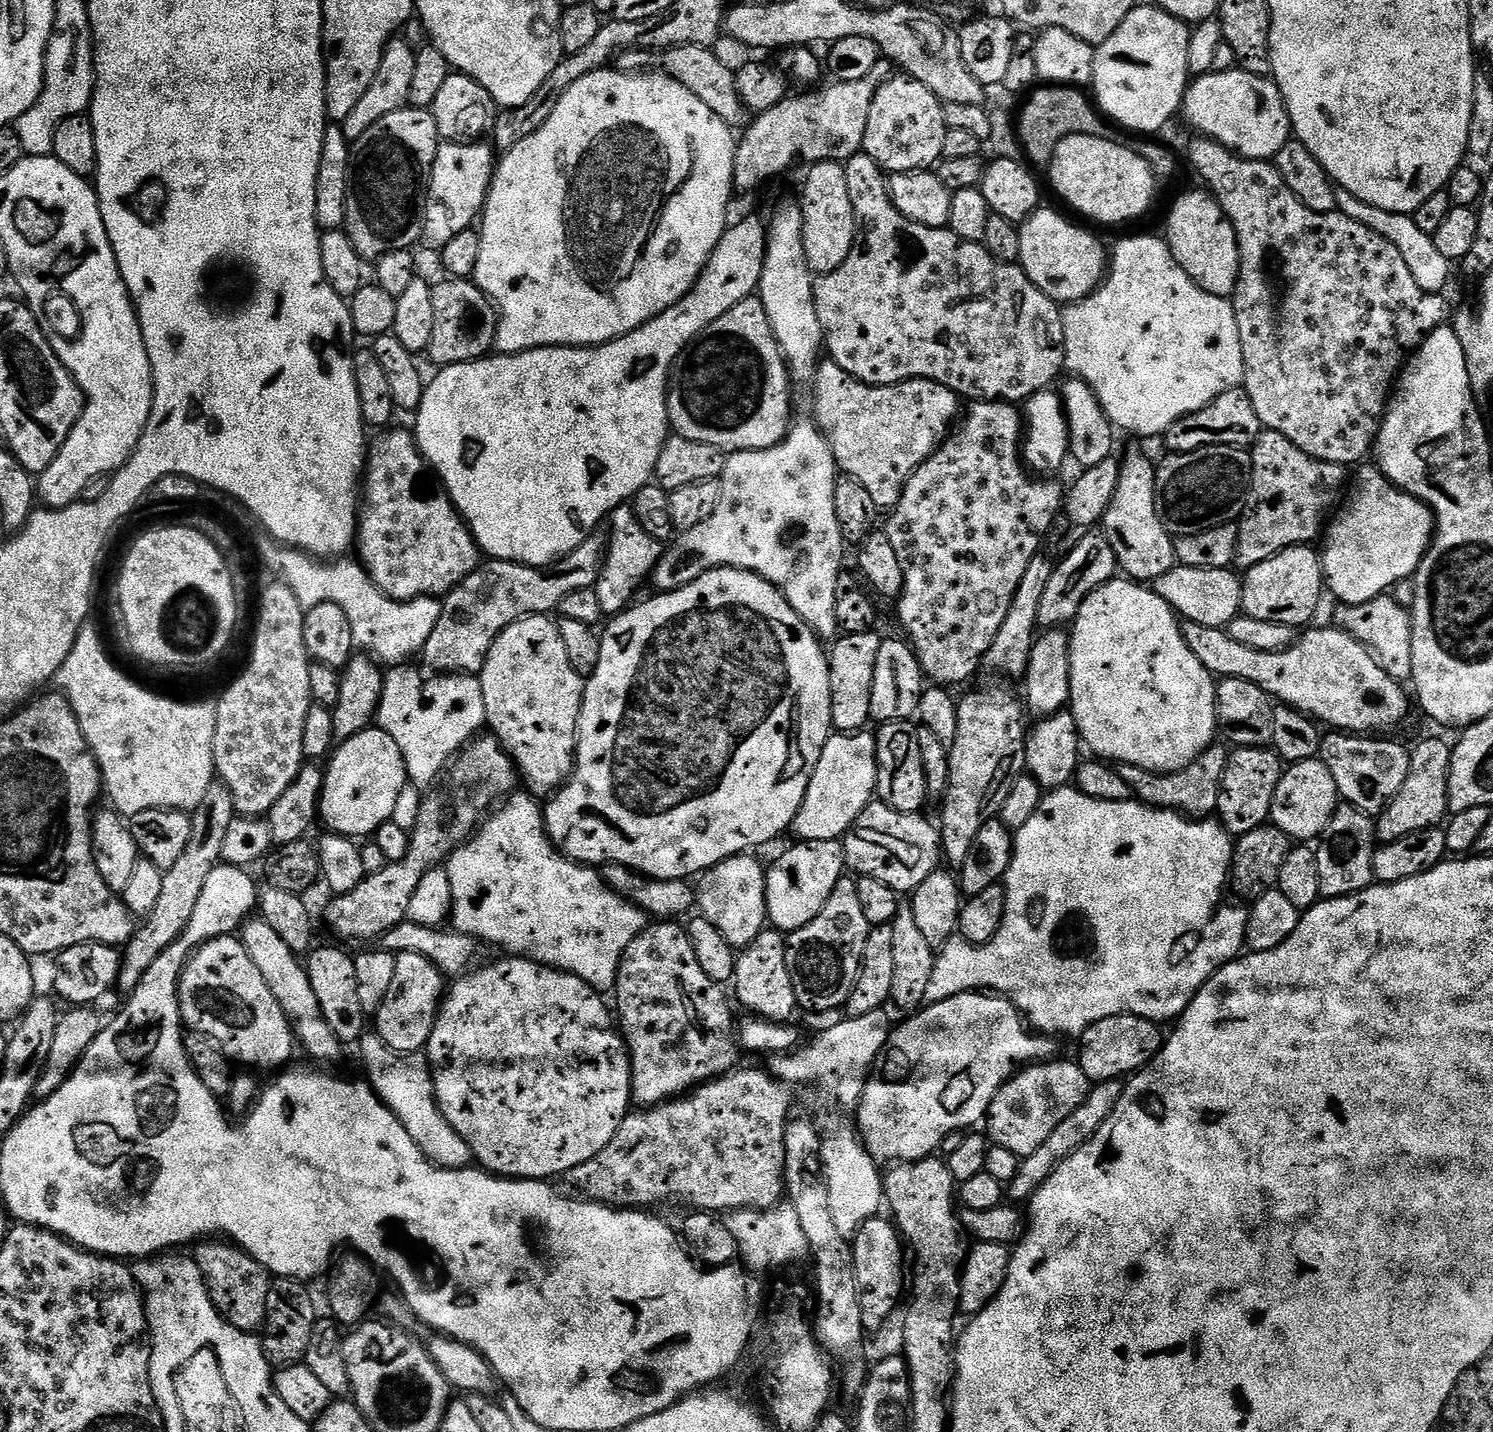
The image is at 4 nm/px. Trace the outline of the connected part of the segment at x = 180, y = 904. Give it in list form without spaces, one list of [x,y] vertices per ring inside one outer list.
[[[213,782],[206,790],[206,798],[191,813],[192,825],[190,826],[190,842],[186,851],[180,855],[174,866],[163,869],[162,891],[158,902],[154,902],[154,910],[143,921],[142,927],[136,935],[123,945],[120,958],[120,976],[116,979],[116,988],[130,994],[142,982],[142,976],[166,950],[186,930],[186,922],[194,914],[194,905],[202,895],[202,886],[206,886],[206,878],[210,878],[210,870],[214,870],[221,863],[223,854],[222,846],[225,845],[226,834],[229,827],[238,816],[230,790],[219,782]]]

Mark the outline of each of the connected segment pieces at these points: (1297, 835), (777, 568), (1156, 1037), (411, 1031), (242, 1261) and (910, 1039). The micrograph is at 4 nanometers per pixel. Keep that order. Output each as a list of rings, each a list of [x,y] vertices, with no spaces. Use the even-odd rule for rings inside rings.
[[[1319,758],[1298,760],[1285,767],[1284,776],[1278,782],[1278,790],[1274,790],[1270,820],[1278,830],[1284,832],[1289,841],[1312,842],[1324,835],[1340,803],[1334,774],[1324,765],[1324,761]]]
[[[799,420],[789,427],[784,441],[773,448],[757,452],[734,452],[725,459],[724,472],[719,478],[718,510],[714,510],[714,514],[710,514],[702,526],[694,526],[694,530],[683,533],[679,537],[680,541],[677,539],[671,545],[673,548],[661,560],[655,561],[654,577],[660,592],[678,590],[694,582],[694,578],[703,572],[715,568],[741,568],[747,572],[757,572],[774,585],[817,636],[827,638],[837,635],[834,594],[841,584],[840,573],[845,567],[846,549],[844,535],[838,526],[838,514],[834,514],[838,469],[832,448],[828,445],[828,437],[813,421],[811,424],[808,420]],[[791,528],[800,528],[804,536],[798,537],[793,544],[787,544],[784,535]]]
[[[1115,1016],[1094,1022],[1078,1038],[1080,1044],[1080,1069],[1086,1078],[1098,1085],[1107,1080],[1123,1081],[1145,1068],[1160,1053],[1162,1047],[1161,1025],[1141,1016]]]
[[[397,952],[390,990],[380,1009],[374,1013],[375,1035],[382,1038],[385,1048],[397,1054],[423,1053],[445,995],[446,977],[438,970],[438,966],[434,966],[434,962],[430,962],[430,958],[422,958],[422,954]]]
[[[208,1238],[195,1245],[194,1259],[204,1275],[212,1305],[238,1330],[255,1333],[265,1327],[268,1318],[268,1295],[273,1286],[268,1269],[250,1253],[220,1238]]]
[[[980,990],[963,992],[954,998],[946,998],[937,1004],[921,1007],[919,1011],[909,1016],[912,1017],[909,1018],[908,1024],[902,1025],[901,1028],[896,1026],[891,1029],[891,1036],[888,1037],[884,1048],[876,1059],[876,1063],[872,1065],[872,1071],[860,1099],[860,1109],[857,1110],[854,1117],[856,1126],[860,1130],[863,1147],[867,1149],[873,1160],[884,1166],[891,1165],[893,1162],[915,1162],[929,1159],[939,1149],[941,1142],[947,1136],[955,1132],[964,1132],[971,1129],[968,1128],[971,1124],[976,1124],[979,1120],[981,1123],[987,1117],[988,1107],[994,1098],[994,1094],[998,1094],[998,1090],[1008,1081],[1009,1076],[1033,1062],[1047,1062],[1057,1055],[1057,1041],[1051,1036],[1037,1034],[1035,1031],[1030,1030],[1024,1017],[1017,1012],[1011,1000],[997,998],[995,995],[985,994]]]

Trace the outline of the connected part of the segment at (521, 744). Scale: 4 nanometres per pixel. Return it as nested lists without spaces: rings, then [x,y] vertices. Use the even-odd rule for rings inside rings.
[[[547,615],[527,616],[525,620],[514,622],[506,630],[502,630],[500,637],[494,642],[494,646],[490,646],[490,654],[484,663],[484,669],[478,674],[480,685],[482,686],[482,698],[486,702],[486,724],[490,729],[491,735],[500,741],[504,751],[508,757],[516,764],[516,771],[519,779],[522,781],[529,793],[533,797],[547,797],[549,794],[555,793],[572,775],[576,766],[576,731],[580,729],[580,711],[584,705],[584,686],[585,677],[579,676],[574,670],[574,666],[570,666],[570,658],[566,654],[566,645],[562,642],[562,634],[560,633],[559,623]]]

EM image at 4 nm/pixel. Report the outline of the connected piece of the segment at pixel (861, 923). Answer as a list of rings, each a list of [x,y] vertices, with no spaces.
[[[845,874],[838,886],[834,886],[834,894],[826,898],[826,906],[822,906],[818,918],[791,933],[786,940],[786,966],[790,970],[790,982],[794,982],[796,1003],[803,1011],[805,1008],[808,1012],[832,1012],[847,1005],[860,973],[869,931],[856,880]]]

